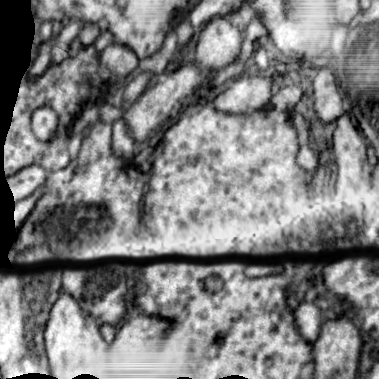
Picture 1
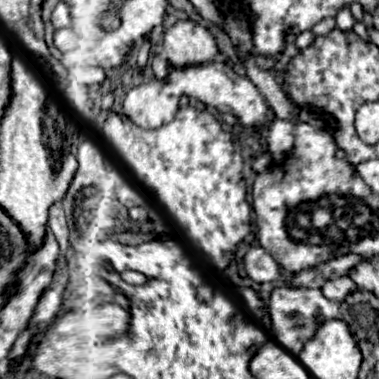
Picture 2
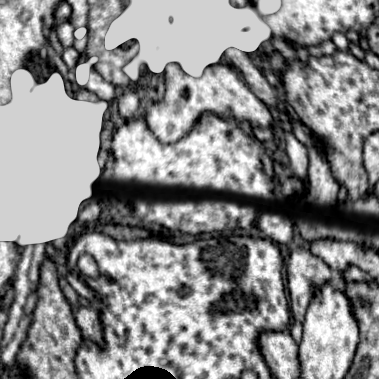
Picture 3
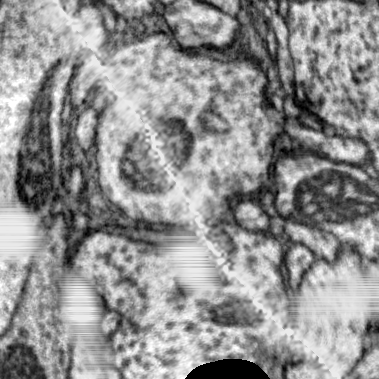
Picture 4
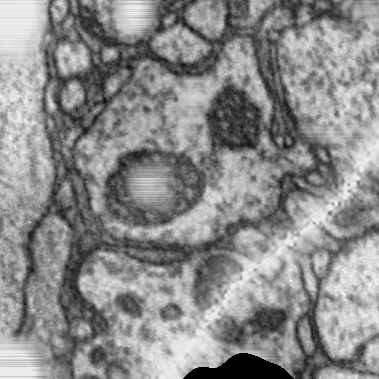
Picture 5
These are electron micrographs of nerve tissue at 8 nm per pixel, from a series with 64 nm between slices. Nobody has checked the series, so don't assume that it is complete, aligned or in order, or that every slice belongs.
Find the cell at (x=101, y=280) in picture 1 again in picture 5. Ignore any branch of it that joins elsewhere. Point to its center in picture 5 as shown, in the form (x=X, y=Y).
(x=321, y=259)

